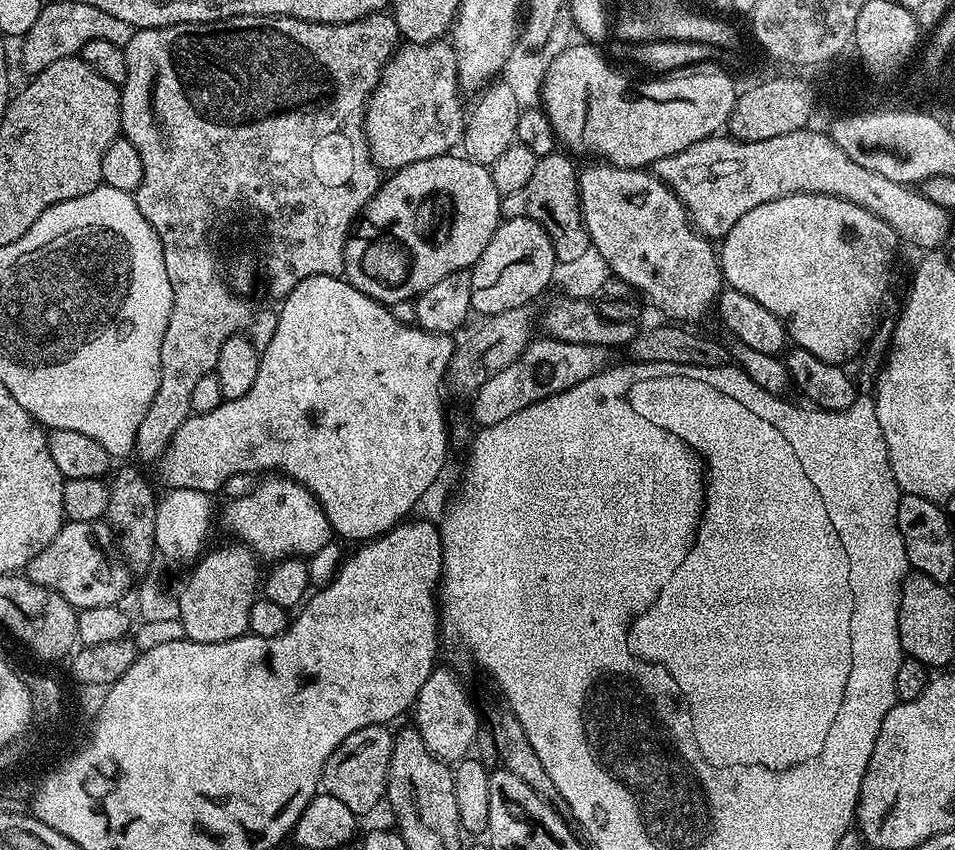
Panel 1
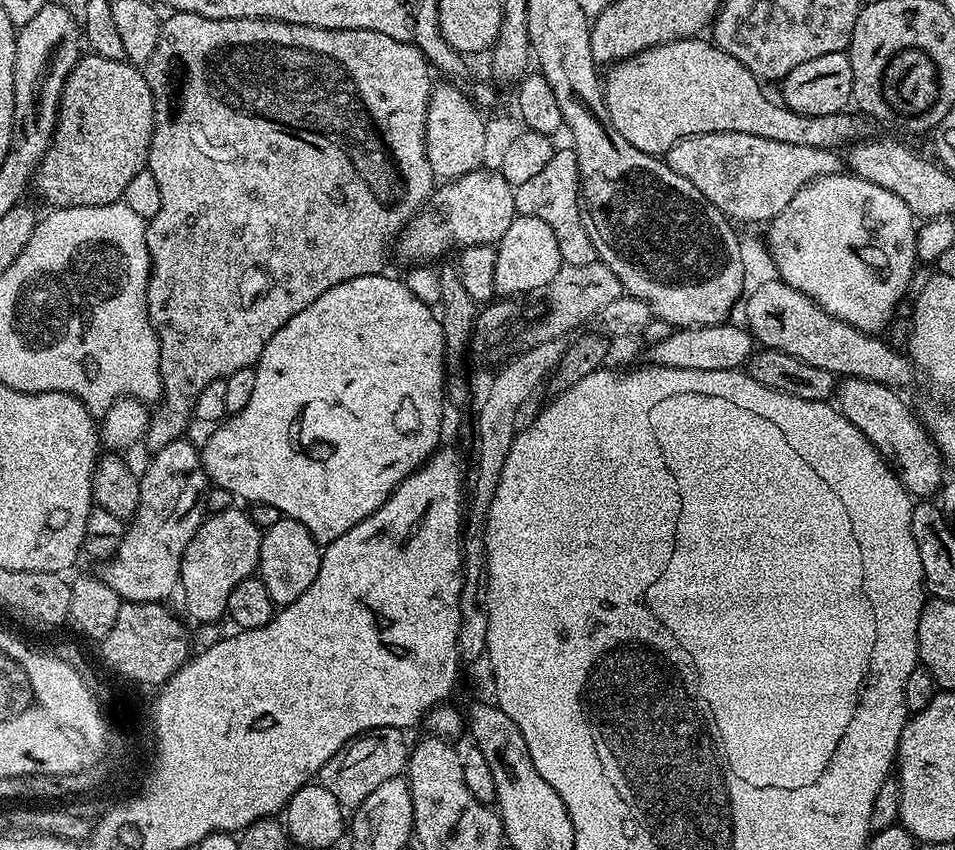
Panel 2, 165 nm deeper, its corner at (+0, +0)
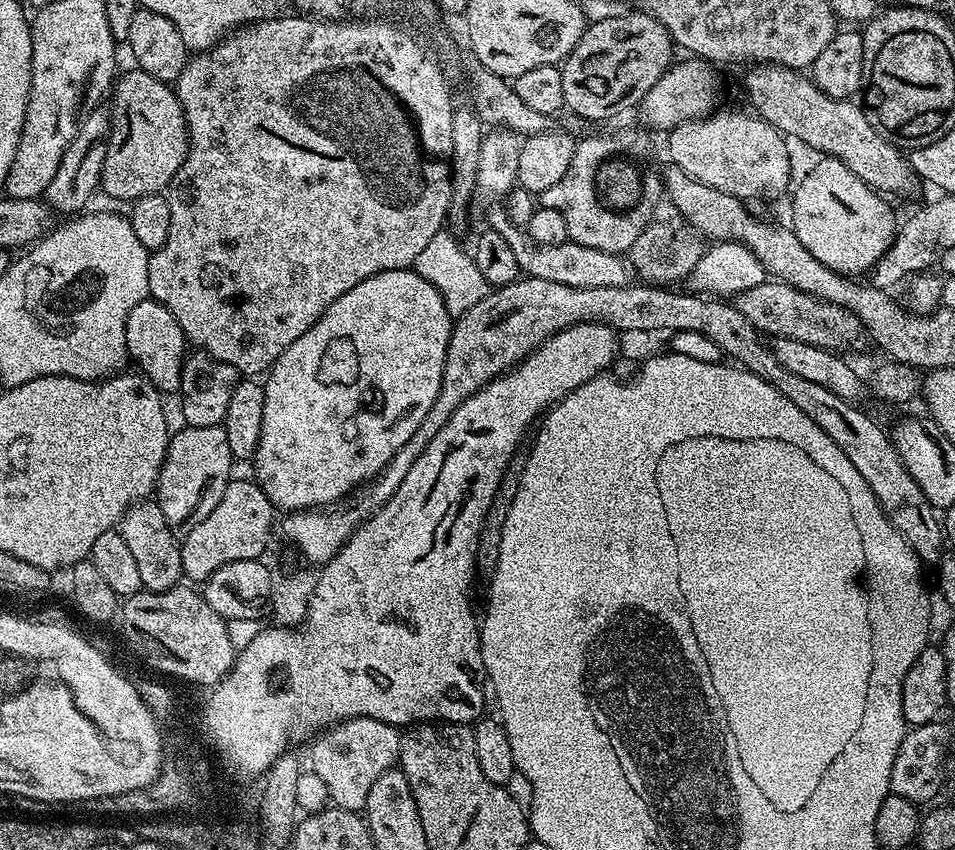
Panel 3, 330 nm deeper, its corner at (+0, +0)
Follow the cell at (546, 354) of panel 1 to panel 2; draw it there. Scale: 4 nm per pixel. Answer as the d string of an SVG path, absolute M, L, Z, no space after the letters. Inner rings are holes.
M731 322L714 325L698 325L673 330L668 338L647 349L649 365L674 370L726 370L734 372L743 369L752 357L754 337L747 327Z

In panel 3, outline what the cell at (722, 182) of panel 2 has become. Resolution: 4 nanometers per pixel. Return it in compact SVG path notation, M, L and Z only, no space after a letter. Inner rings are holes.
M717 110L710 116L700 120L687 120L667 133L668 157L698 182L706 182L706 186L714 186L714 190L722 190L739 200L752 202L755 196L763 192L780 192L788 184L792 176L792 160L788 157L788 144L784 133L770 126L760 116L744 112L723 112Z

